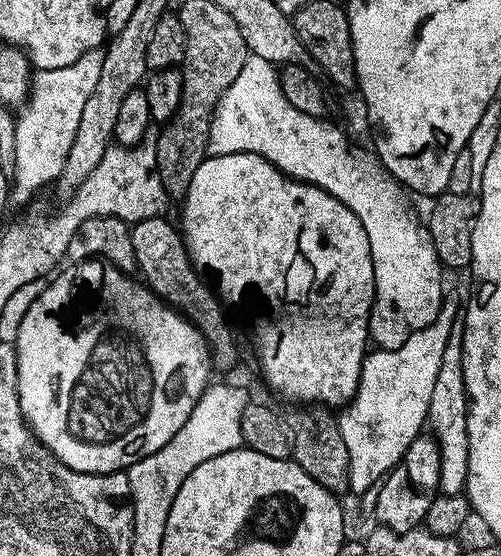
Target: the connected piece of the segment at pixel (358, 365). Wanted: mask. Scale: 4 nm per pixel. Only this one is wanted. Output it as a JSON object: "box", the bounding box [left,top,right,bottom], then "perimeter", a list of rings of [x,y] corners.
{"box":[181,153,375,409],"perimeter":[[[257,153],[212,155],[204,159],[201,165],[197,165],[197,173],[193,173],[193,181],[189,181],[189,189],[181,200],[181,206],[183,206],[181,234],[191,262],[196,268],[215,278],[214,290],[228,304],[229,302],[248,303],[252,313],[255,314],[255,351],[259,354],[259,367],[263,370],[264,381],[277,394],[292,399],[292,404],[295,405],[322,405],[328,409],[339,409],[350,403],[357,393],[363,361],[369,351],[371,306],[375,300],[373,257],[369,249],[369,237],[365,237],[365,229],[361,221],[357,221],[357,217],[353,217],[353,213],[345,205],[341,205],[337,197],[325,193],[320,187],[302,183],[300,179],[289,178],[284,171],[278,171],[273,164],[265,161],[265,157]]]}

